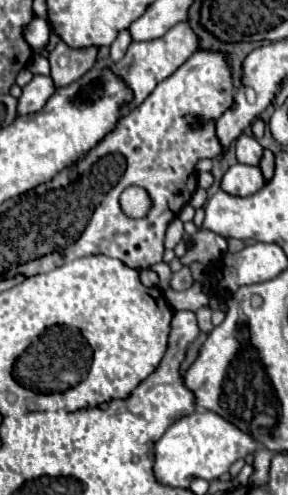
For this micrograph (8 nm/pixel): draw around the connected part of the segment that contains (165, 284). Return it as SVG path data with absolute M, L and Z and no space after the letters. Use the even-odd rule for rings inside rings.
M155 263L151 269L159 275L159 287L161 287L163 291L167 291L167 289L169 289L169 279L171 279L171 269L169 269L169 265L165 265L165 263Z

